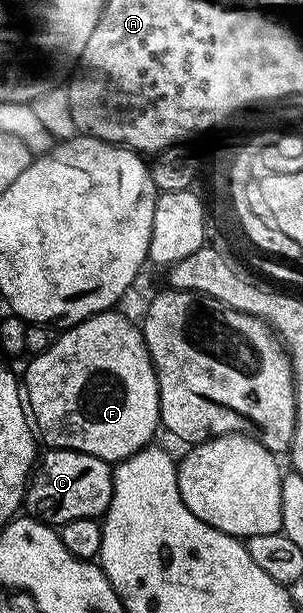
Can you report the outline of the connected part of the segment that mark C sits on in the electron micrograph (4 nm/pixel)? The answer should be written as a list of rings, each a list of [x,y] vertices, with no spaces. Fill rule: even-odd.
[[[46,448],[32,474],[31,484],[26,488],[24,508],[28,516],[54,527],[66,525],[75,519],[104,518],[113,494],[113,470],[110,462],[95,455],[74,449]]]

